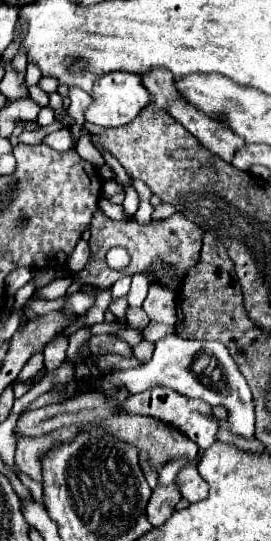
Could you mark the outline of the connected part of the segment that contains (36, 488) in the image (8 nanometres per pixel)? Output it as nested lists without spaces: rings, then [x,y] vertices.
[[[18,472],[18,476],[20,476],[22,484],[26,484],[26,488],[32,492],[32,498],[34,498],[38,504],[44,504],[44,490],[42,490],[42,484],[30,480],[30,478],[28,478],[26,474],[22,474],[22,472]]]

